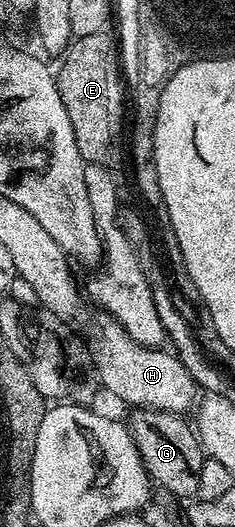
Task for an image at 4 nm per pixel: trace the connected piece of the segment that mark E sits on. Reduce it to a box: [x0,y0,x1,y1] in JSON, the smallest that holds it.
[56,31,128,164]

